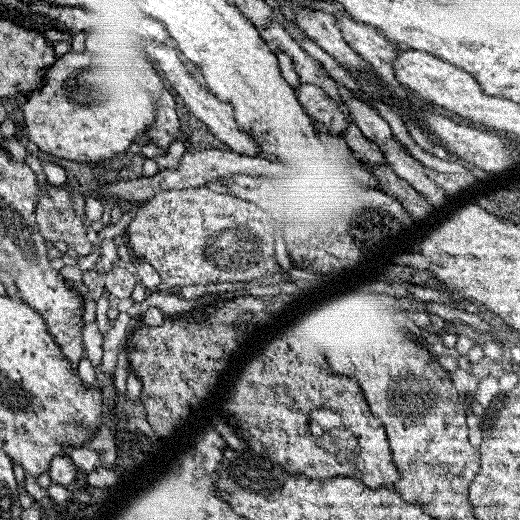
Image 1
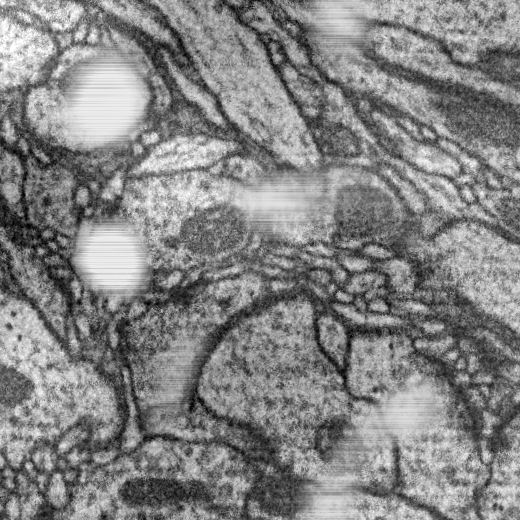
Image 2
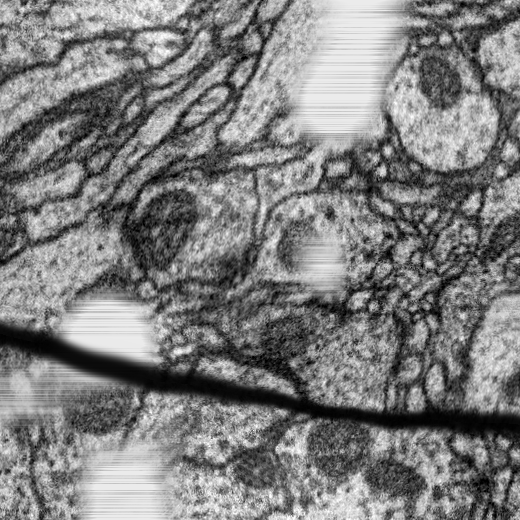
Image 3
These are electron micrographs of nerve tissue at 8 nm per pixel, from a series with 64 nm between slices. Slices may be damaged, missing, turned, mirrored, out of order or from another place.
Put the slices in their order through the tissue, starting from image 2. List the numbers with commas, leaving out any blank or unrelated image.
2, 1, 3

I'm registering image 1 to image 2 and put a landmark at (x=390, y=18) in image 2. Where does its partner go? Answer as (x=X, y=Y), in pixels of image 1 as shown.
(x=408, y=39)

